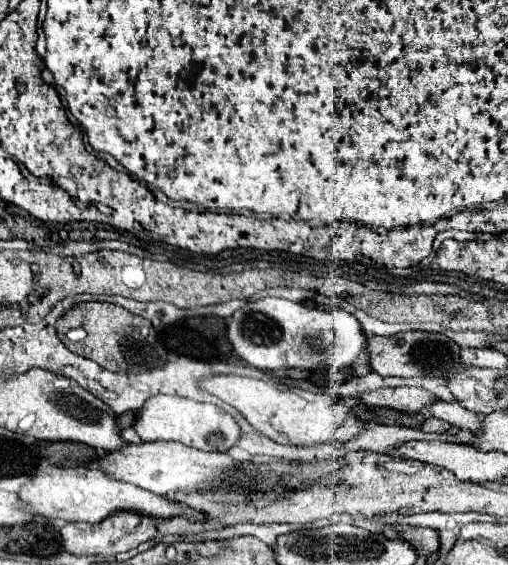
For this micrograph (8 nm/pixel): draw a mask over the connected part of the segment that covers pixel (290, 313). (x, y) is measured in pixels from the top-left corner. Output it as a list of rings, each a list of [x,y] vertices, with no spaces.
[[[264,297],[240,307],[230,317],[228,339],[248,365],[262,371],[290,367],[316,369],[324,365],[344,369],[366,347],[360,323],[344,309],[310,309],[282,297]]]

